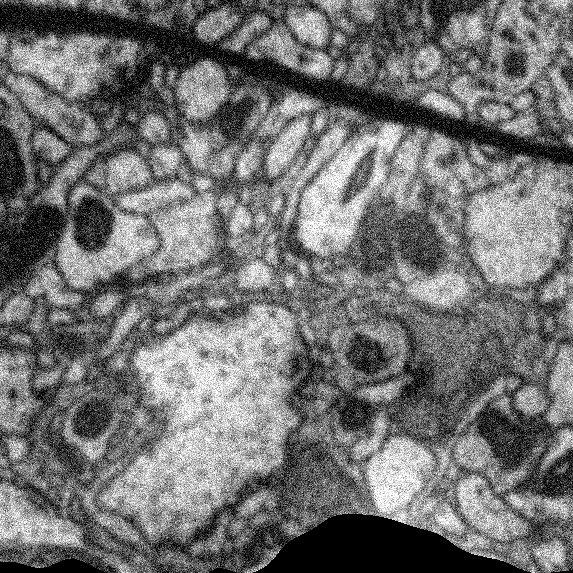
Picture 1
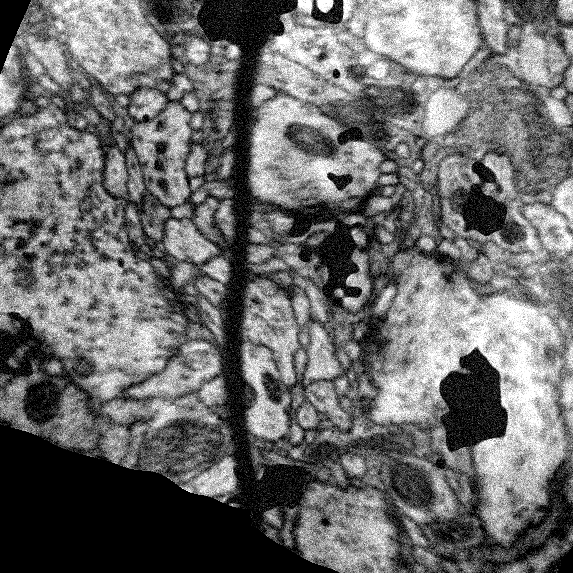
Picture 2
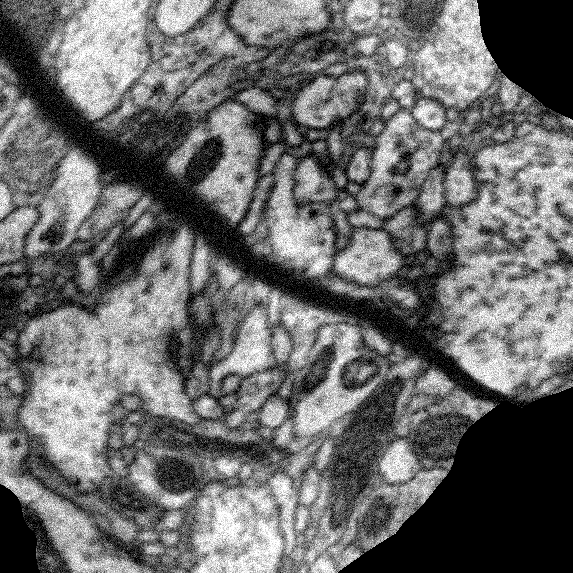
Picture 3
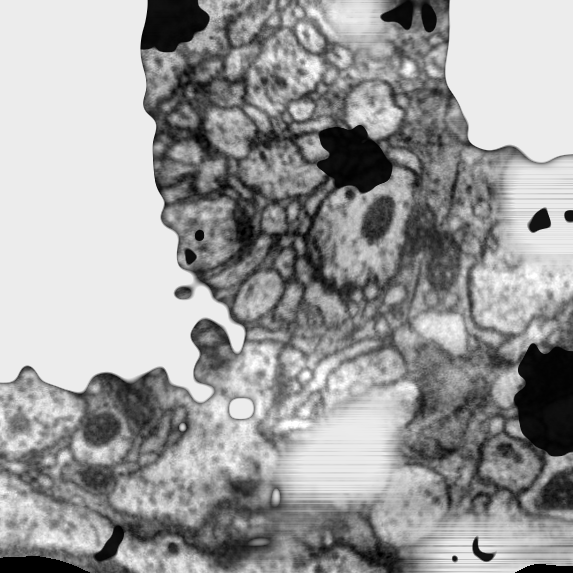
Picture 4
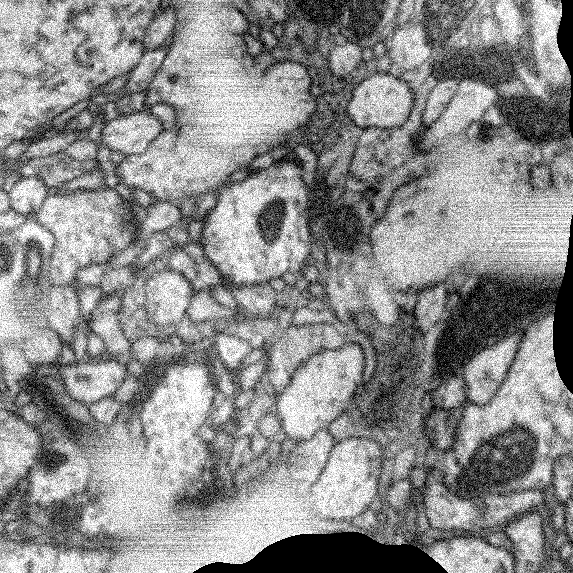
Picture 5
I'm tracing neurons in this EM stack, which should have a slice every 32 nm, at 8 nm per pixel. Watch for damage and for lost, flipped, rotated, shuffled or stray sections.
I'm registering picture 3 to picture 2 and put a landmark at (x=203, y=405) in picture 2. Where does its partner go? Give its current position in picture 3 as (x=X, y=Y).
(x=448, y=397)

